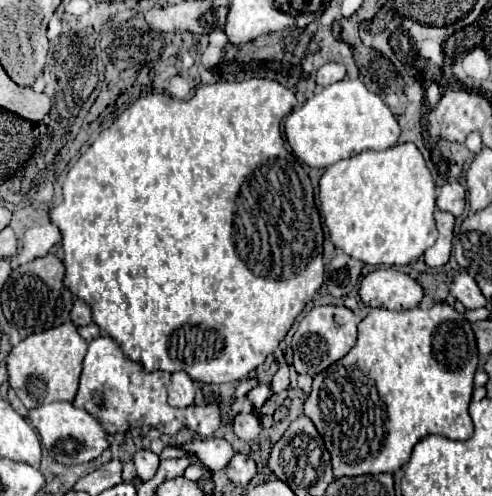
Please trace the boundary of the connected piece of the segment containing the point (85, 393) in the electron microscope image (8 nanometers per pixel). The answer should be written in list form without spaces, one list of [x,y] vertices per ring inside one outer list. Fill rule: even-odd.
[[[100,336],[90,342],[88,354],[84,358],[84,370],[80,376],[80,388],[74,398],[74,406],[86,410],[90,416],[96,416],[104,430],[110,434],[128,432],[134,426],[140,426],[146,416],[146,426],[154,426],[164,434],[176,434],[182,426],[198,432],[200,436],[212,436],[220,426],[220,408],[218,400],[212,398],[204,406],[190,408],[172,408],[166,402],[166,386],[170,384],[168,372],[144,372],[142,364],[124,358],[122,348],[110,336]]]

